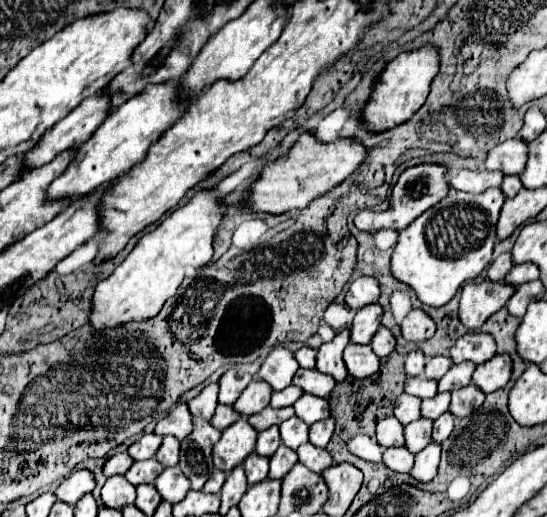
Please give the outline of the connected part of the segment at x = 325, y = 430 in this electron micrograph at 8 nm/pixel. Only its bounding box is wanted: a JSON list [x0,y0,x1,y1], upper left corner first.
[310,418,334,448]

